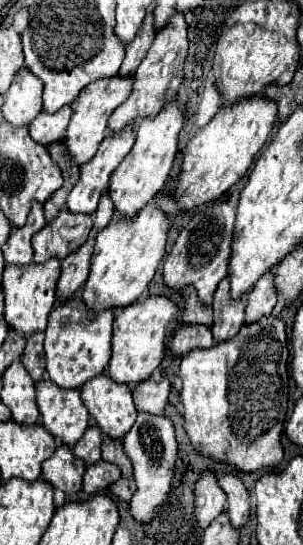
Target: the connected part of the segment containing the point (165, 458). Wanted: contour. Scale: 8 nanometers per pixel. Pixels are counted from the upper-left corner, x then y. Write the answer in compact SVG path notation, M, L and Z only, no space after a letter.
M139 413L131 431L123 439L123 447L133 463L133 477L137 483L137 491L129 503L129 509L139 525L147 525L155 519L157 509L167 501L167 495L171 491L171 479L177 461L177 441L173 423L165 415L149 417L149 413Z

